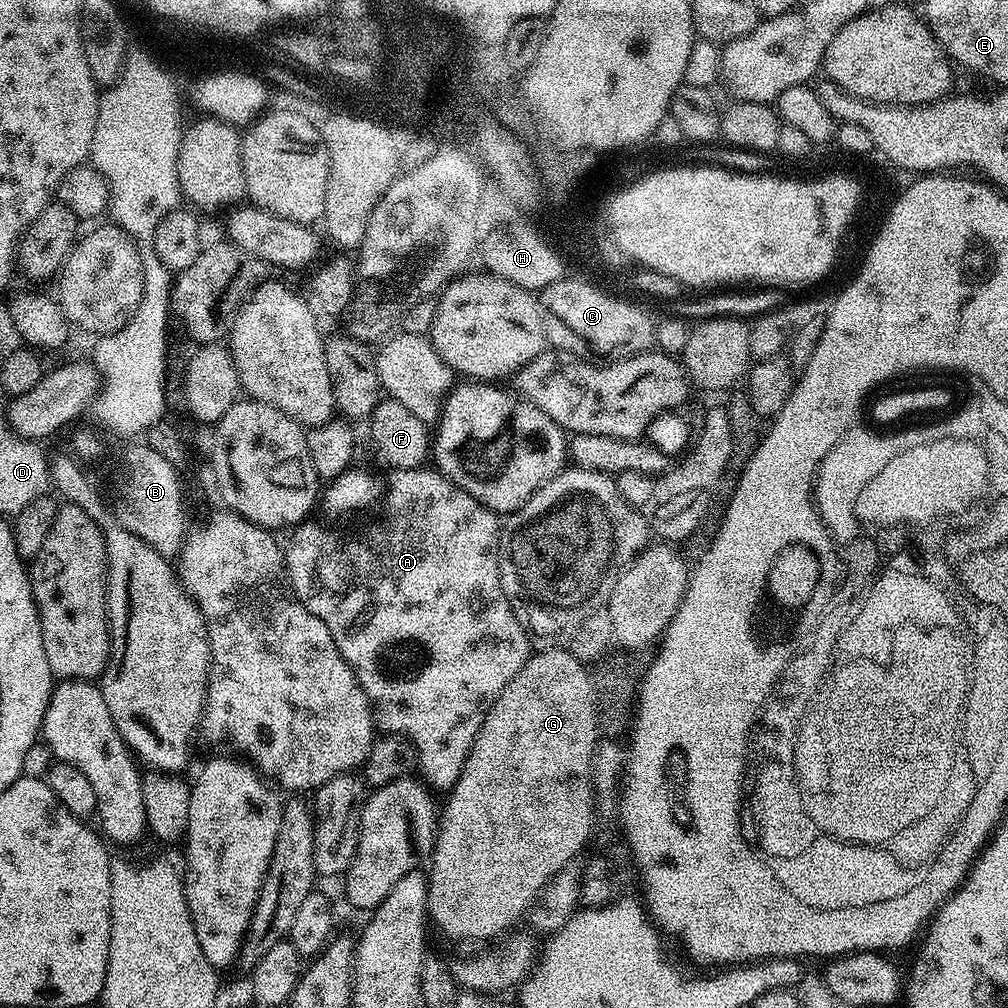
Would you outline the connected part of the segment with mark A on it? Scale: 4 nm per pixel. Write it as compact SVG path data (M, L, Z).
M425 466L410 470L397 468L391 475L392 477L386 480L386 491L382 497L384 528L388 532L378 533L376 540L347 540L346 537L339 536L338 533L331 532L330 529L323 528L320 524L301 523L291 533L293 536L288 548L286 544L284 567L292 592L300 599L302 606L306 606L310 614L314 614L314 618L326 622L326 630L330 630L330 638L334 638L334 646L338 646L338 654L342 654L350 670L354 670L366 698L373 706L374 723L377 729L384 734L404 736L407 740L411 740L412 745L416 747L416 763L424 783L437 793L447 794L458 782L462 766L472 752L474 738L486 714L492 709L494 702L502 694L502 690L506 690L510 678L514 678L514 674L518 674L518 670L522 670L522 666L528 661L530 636L520 619L516 617L516 612L510 606L502 590L500 581L502 524L497 513L482 506L482 502L470 498L466 490L462 490L457 484L446 479L440 471L433 470L431 467Z

